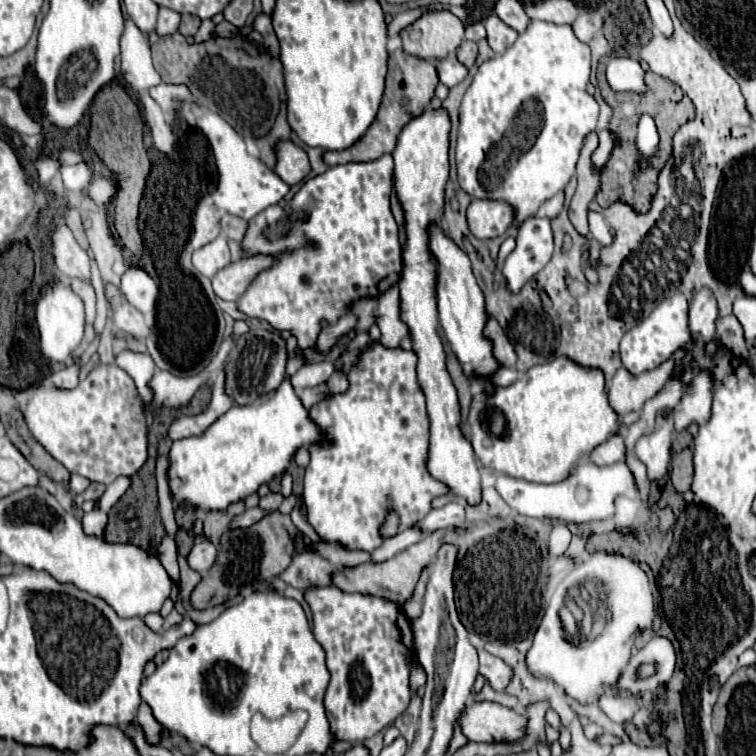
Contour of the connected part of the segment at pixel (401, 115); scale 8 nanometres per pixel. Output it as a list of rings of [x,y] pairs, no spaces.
[[[402,49],[392,51],[390,59],[388,59],[386,91],[384,91],[384,99],[382,99],[382,105],[380,105],[380,111],[378,111],[374,123],[352,147],[346,147],[342,151],[324,151],[324,155],[322,155],[324,163],[328,167],[332,167],[332,165],[340,165],[340,163],[350,163],[350,161],[374,161],[374,159],[382,157],[384,153],[392,153],[402,127],[412,117],[420,115],[426,109],[426,105],[430,103],[436,83],[438,83],[438,75],[436,75],[436,69],[432,63],[428,63],[420,57],[414,57],[414,55],[406,55]]]

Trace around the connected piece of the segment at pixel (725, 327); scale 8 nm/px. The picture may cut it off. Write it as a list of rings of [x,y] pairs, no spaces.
[[[734,315],[716,319],[716,337],[726,347],[730,347],[732,355],[736,355],[740,359],[748,359],[748,349],[744,345],[744,337],[742,337],[742,325],[738,323],[738,319]]]

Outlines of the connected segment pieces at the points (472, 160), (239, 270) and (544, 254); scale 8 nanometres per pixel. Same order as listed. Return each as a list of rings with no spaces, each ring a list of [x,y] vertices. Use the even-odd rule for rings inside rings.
[[[530,21],[526,31],[518,35],[516,43],[508,47],[502,55],[494,55],[492,59],[484,61],[478,67],[478,73],[474,75],[468,91],[464,93],[462,105],[460,105],[460,129],[458,129],[458,143],[456,143],[456,167],[458,167],[458,183],[460,187],[474,199],[494,199],[494,201],[504,201],[512,205],[516,211],[538,211],[538,207],[552,199],[558,191],[566,187],[570,177],[574,175],[574,167],[578,161],[578,153],[582,147],[584,137],[594,131],[596,119],[598,119],[598,103],[596,99],[586,91],[590,79],[590,47],[582,41],[576,39],[574,31],[570,25],[556,25],[556,23],[544,23],[544,21]]]
[[[256,255],[256,257],[244,257],[228,267],[224,267],[222,271],[218,271],[212,279],[212,289],[216,293],[216,297],[224,299],[224,301],[236,301],[246,287],[252,283],[252,279],[266,267],[270,267],[274,263],[274,259],[266,257],[266,255]]]
[[[530,217],[526,219],[516,235],[516,247],[506,257],[502,275],[508,291],[516,293],[544,269],[552,257],[552,229],[550,219]]]

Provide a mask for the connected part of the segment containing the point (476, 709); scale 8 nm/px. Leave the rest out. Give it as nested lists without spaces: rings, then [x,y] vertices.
[[[474,701],[464,707],[458,725],[468,741],[516,741],[522,737],[524,717],[498,703]]]

